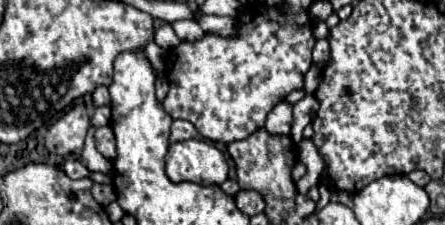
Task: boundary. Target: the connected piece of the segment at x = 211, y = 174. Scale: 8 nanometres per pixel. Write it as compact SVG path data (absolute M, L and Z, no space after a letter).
M191 138L175 142L169 146L165 172L173 182L197 182L197 184L223 184L227 180L227 160L225 154L215 148L215 144Z

